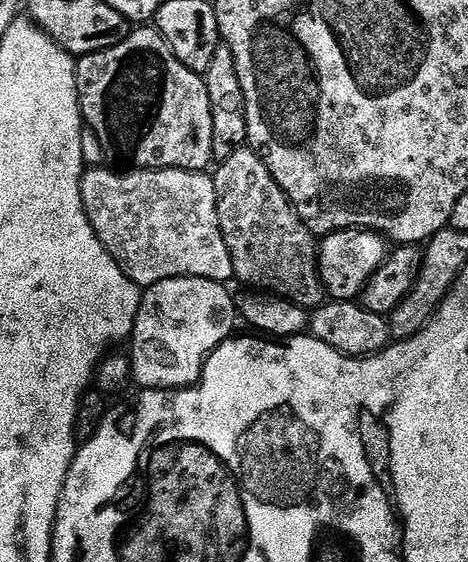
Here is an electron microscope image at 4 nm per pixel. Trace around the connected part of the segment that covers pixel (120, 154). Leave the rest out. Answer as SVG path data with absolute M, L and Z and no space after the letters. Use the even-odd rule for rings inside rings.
M140 25L129 30L127 37L110 49L102 49L98 53L79 56L76 59L76 84L78 85L78 97L80 98L80 113L87 130L96 134L96 139L100 142L100 147L106 154L113 155L114 158L128 163L124 165L131 165L133 168L149 171L158 171L161 167L169 167L179 171L203 172L207 168L204 166L213 162L214 113L210 113L210 93L206 93L204 76L201 72L186 69L186 65L182 65L182 61L178 61L178 57L174 57L170 45L160 36L159 31L151 26Z

